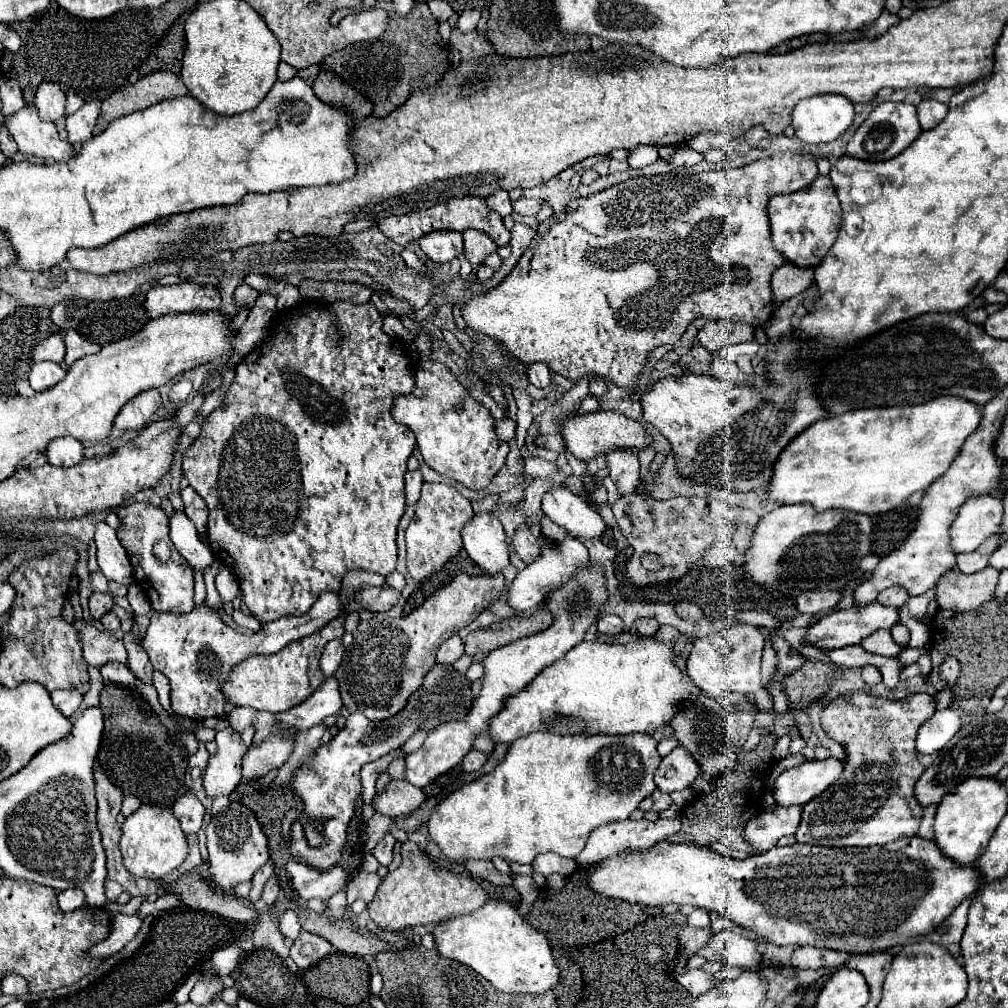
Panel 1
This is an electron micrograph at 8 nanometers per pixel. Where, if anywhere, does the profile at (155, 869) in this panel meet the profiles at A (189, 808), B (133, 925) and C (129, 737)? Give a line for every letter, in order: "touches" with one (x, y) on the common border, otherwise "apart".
A: touches (178, 821)
B: apart
C: touches (157, 805)

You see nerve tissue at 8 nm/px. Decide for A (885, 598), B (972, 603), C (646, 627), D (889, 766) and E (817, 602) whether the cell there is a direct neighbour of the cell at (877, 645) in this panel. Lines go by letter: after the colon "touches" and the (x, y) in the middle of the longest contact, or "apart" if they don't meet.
A: apart
B: apart
C: apart
D: apart
E: apart

